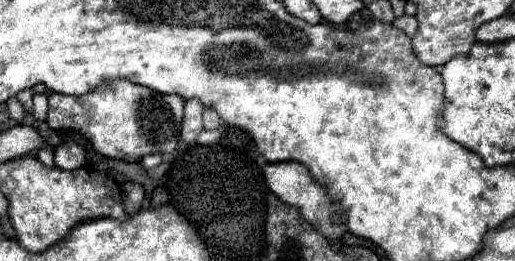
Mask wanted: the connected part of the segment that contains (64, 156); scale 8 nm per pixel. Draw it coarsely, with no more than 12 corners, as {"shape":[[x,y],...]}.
{"shape":[[76,139],[54,147],[54,163],[60,169],[86,165],[84,147]]}

